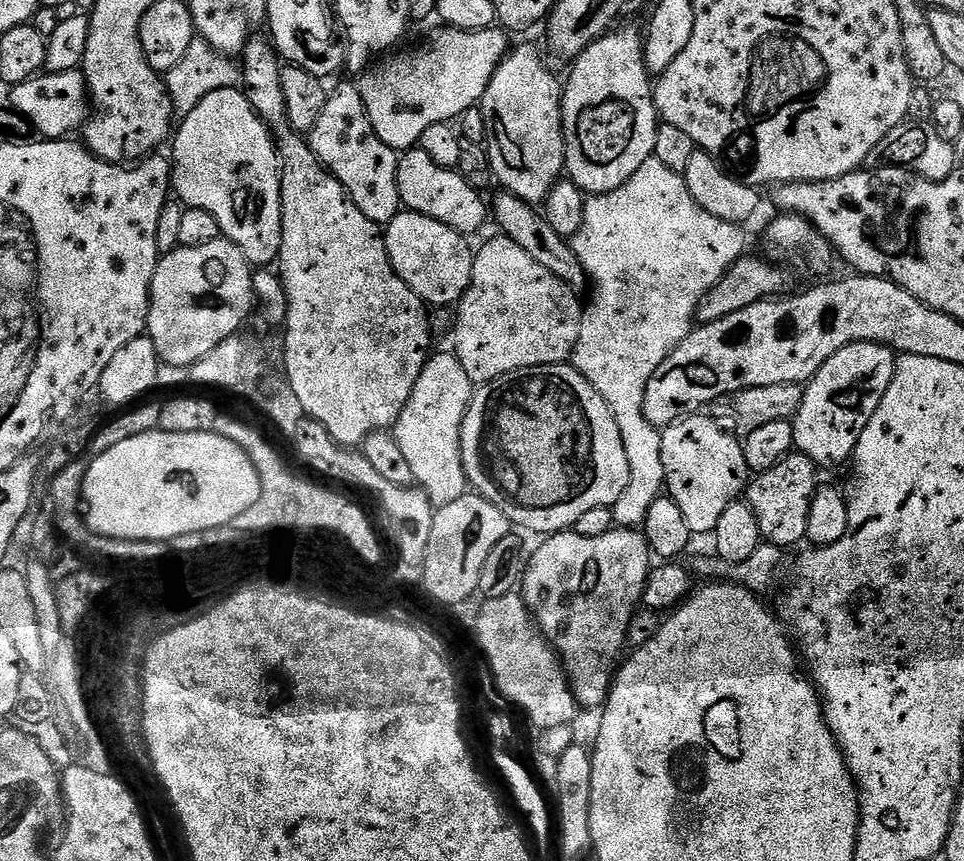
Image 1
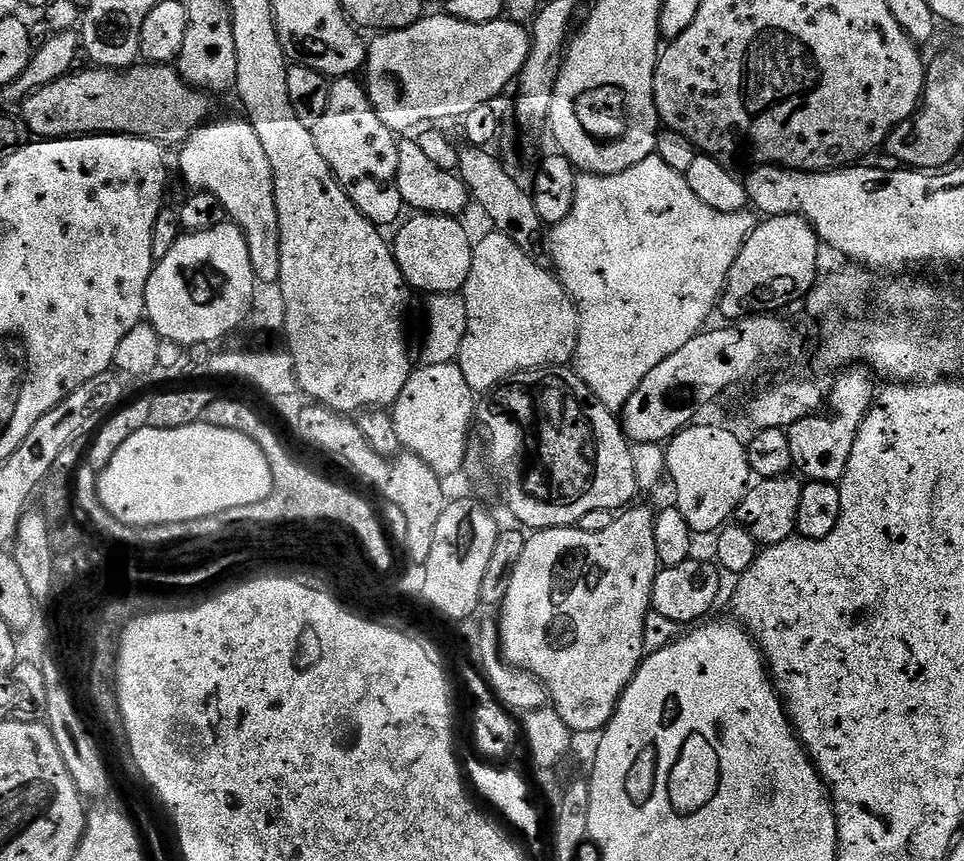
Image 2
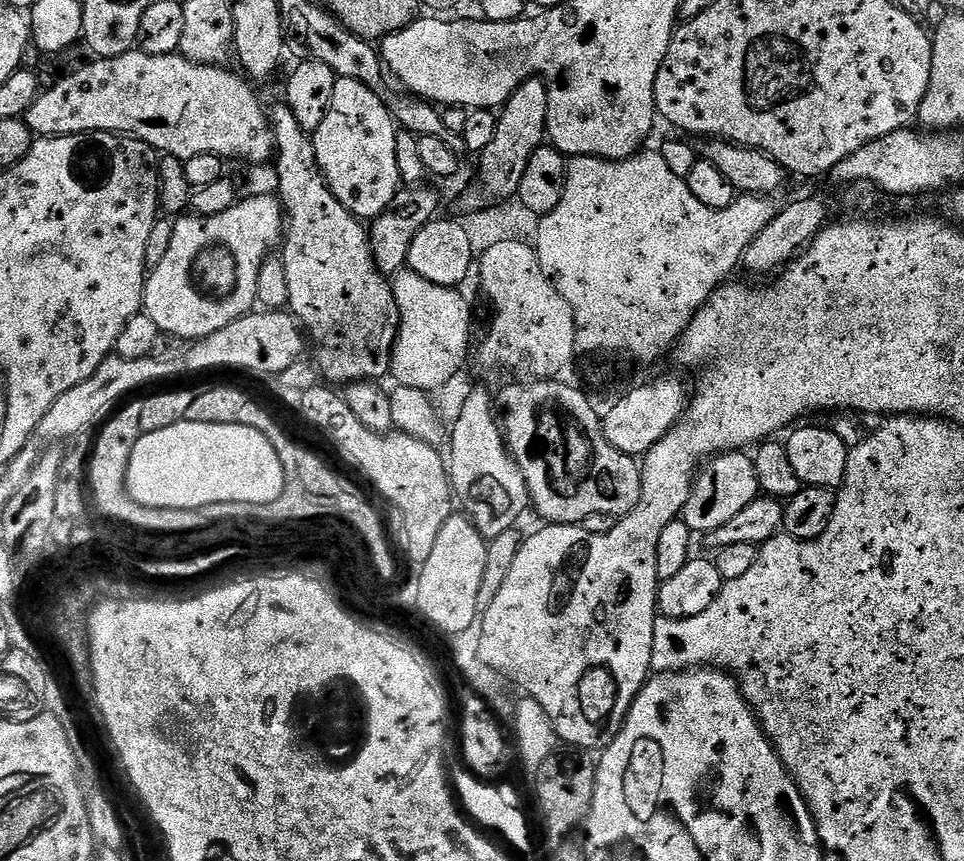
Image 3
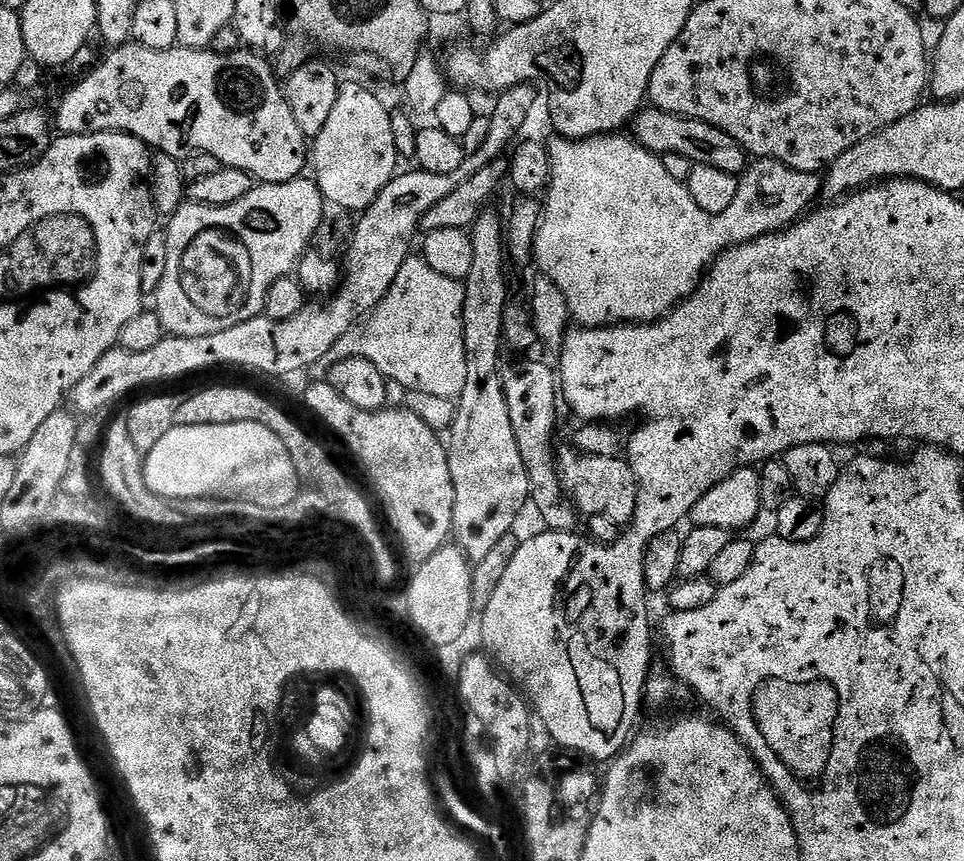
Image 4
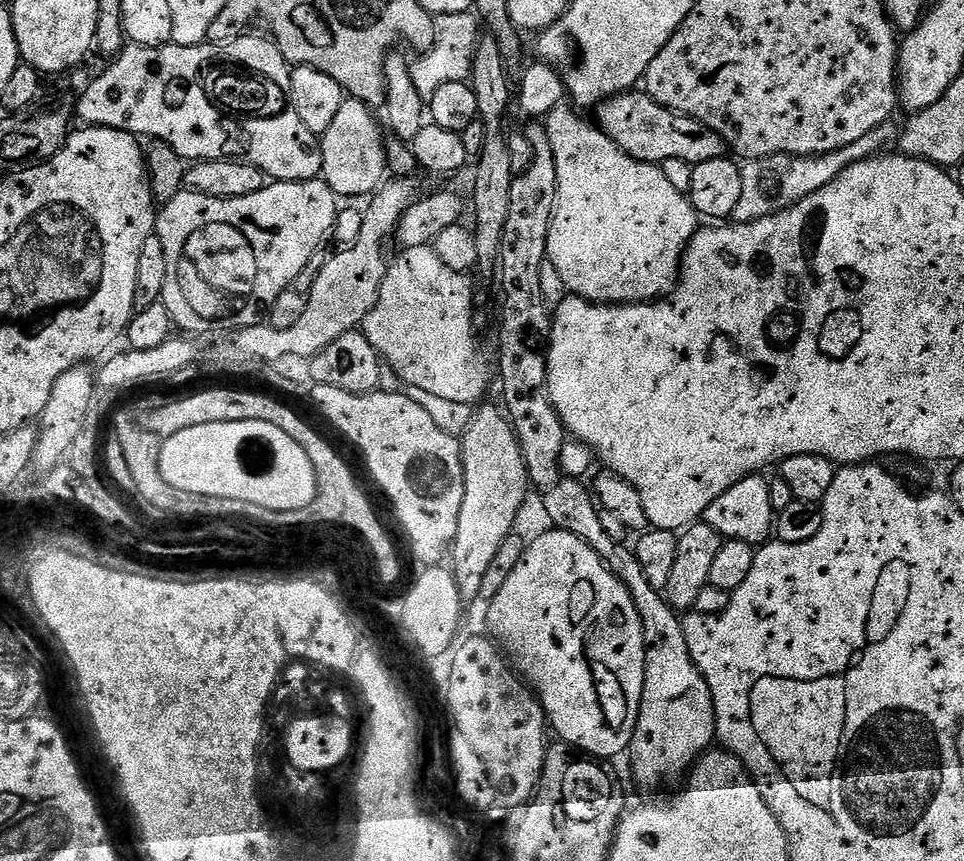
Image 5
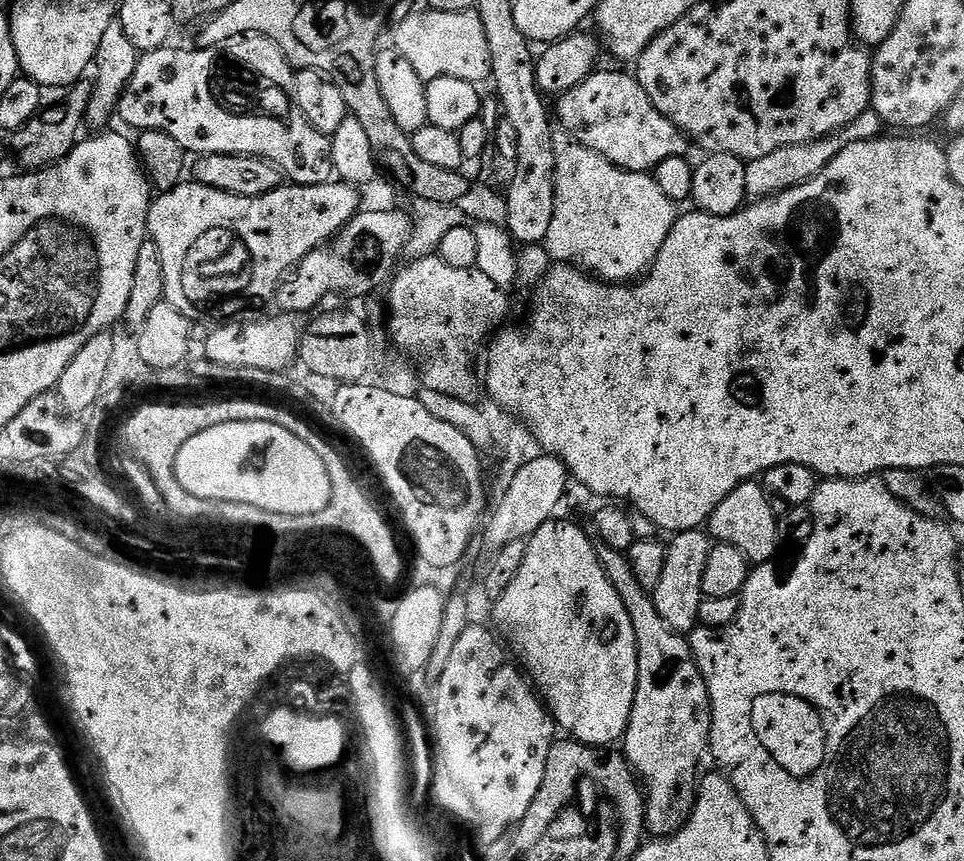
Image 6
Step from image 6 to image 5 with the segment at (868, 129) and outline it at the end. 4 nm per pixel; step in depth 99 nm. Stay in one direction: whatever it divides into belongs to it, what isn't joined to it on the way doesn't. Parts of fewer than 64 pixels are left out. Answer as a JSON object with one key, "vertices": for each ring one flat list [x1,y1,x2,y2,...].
{"vertices":[[892,122,882,124,874,130,870,130,870,134,858,138,858,142,854,142,842,150,834,150,821,156,774,154,766,158,747,161,740,170,742,199,738,202,731,219,737,224,754,222,758,218,778,214,782,210,802,202,802,198,810,198,810,194,814,194,818,190,822,190,822,186,834,182,834,178,838,178,838,174,842,174,842,170,846,170,846,166,854,166,854,162,862,162,871,156,879,156,889,149,886,147,891,143,893,145,898,138,898,128,895,128,894,125,895,123]]}

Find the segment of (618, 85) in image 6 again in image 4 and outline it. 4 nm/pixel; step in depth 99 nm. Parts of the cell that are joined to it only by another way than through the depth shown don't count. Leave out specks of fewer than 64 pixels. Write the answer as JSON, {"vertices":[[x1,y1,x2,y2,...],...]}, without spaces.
{"vertices":[[645,107,637,112,636,119,630,125,631,135,636,143,646,150,663,158,666,154,682,154,682,158,690,158,693,164,718,166,718,170,726,170,726,174,739,177,750,163,749,153,726,130,718,130,701,120,689,116,679,116,673,112,664,112,660,108]]}

